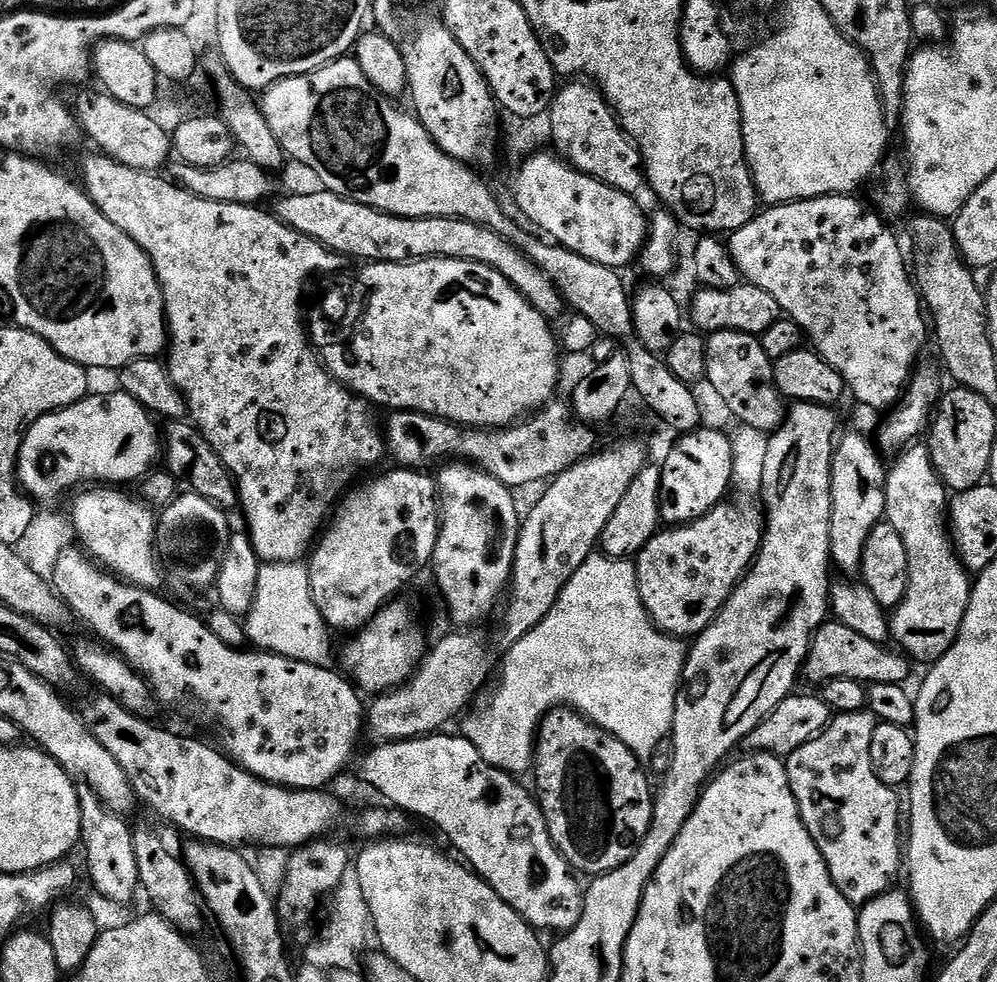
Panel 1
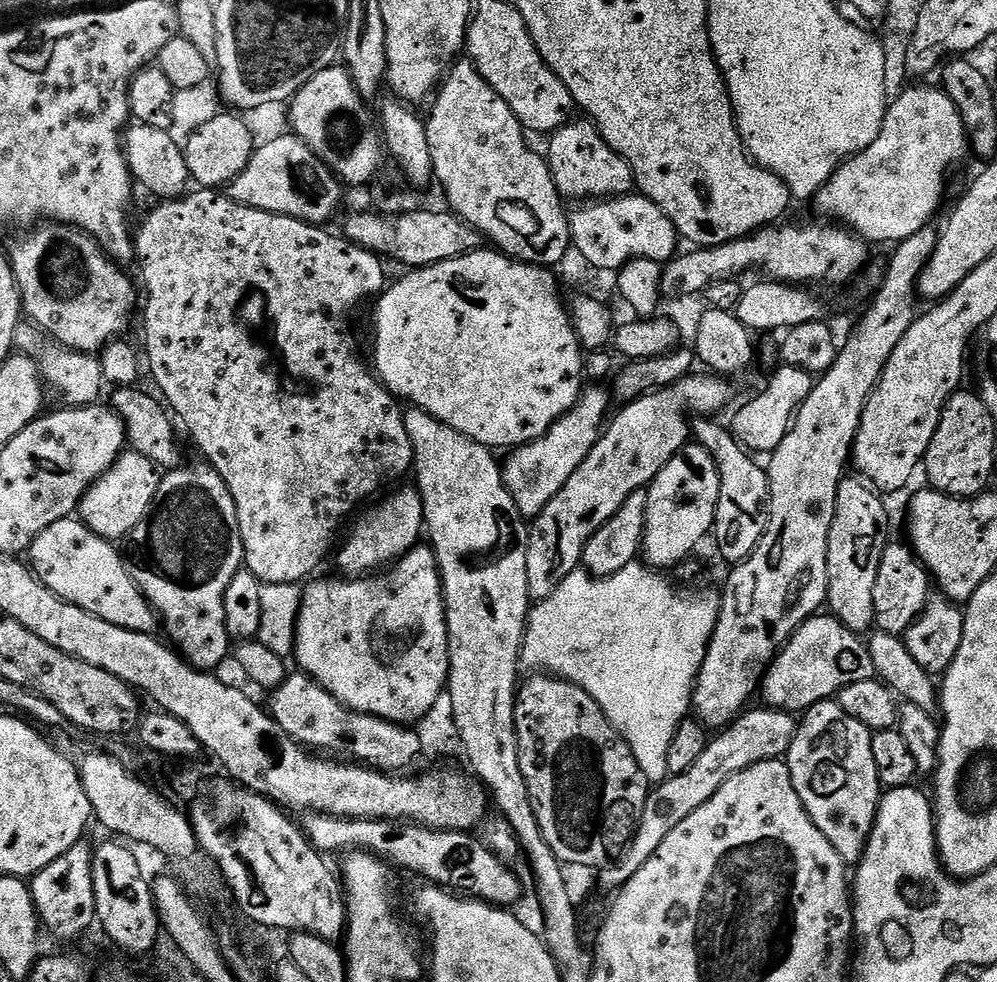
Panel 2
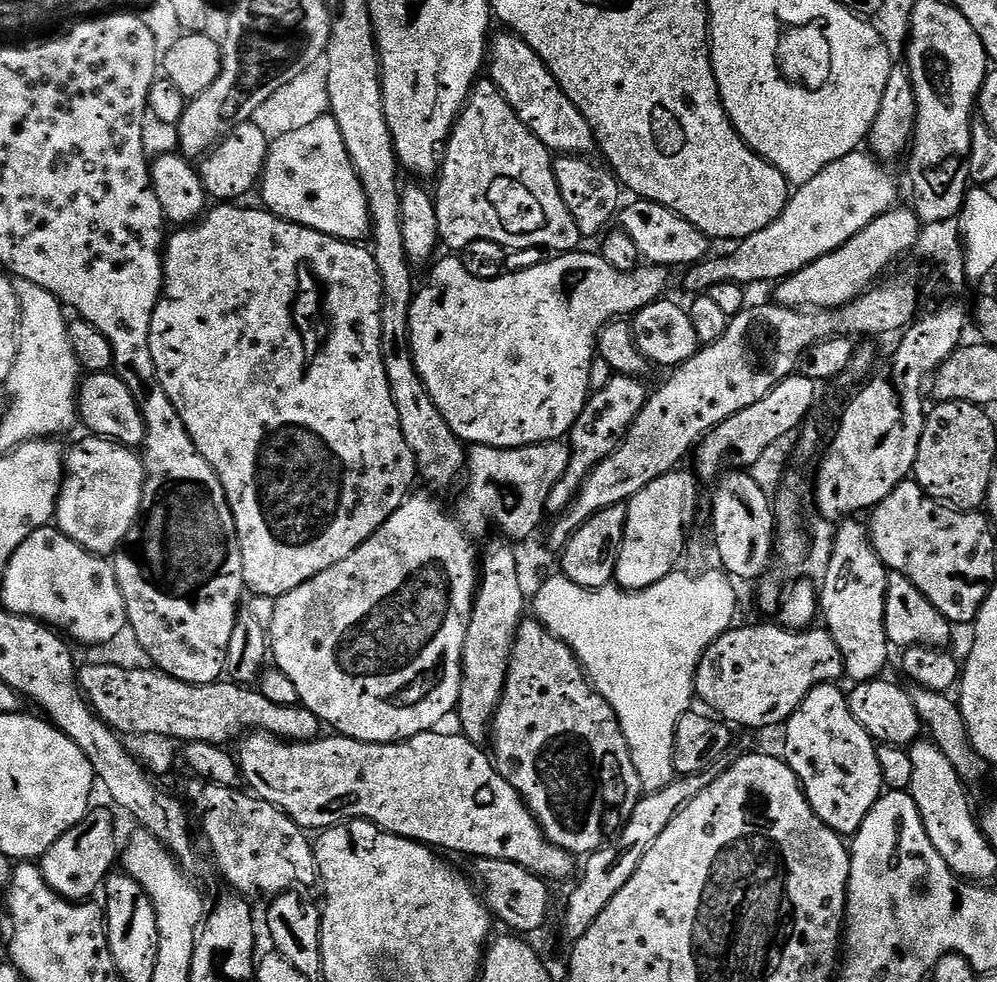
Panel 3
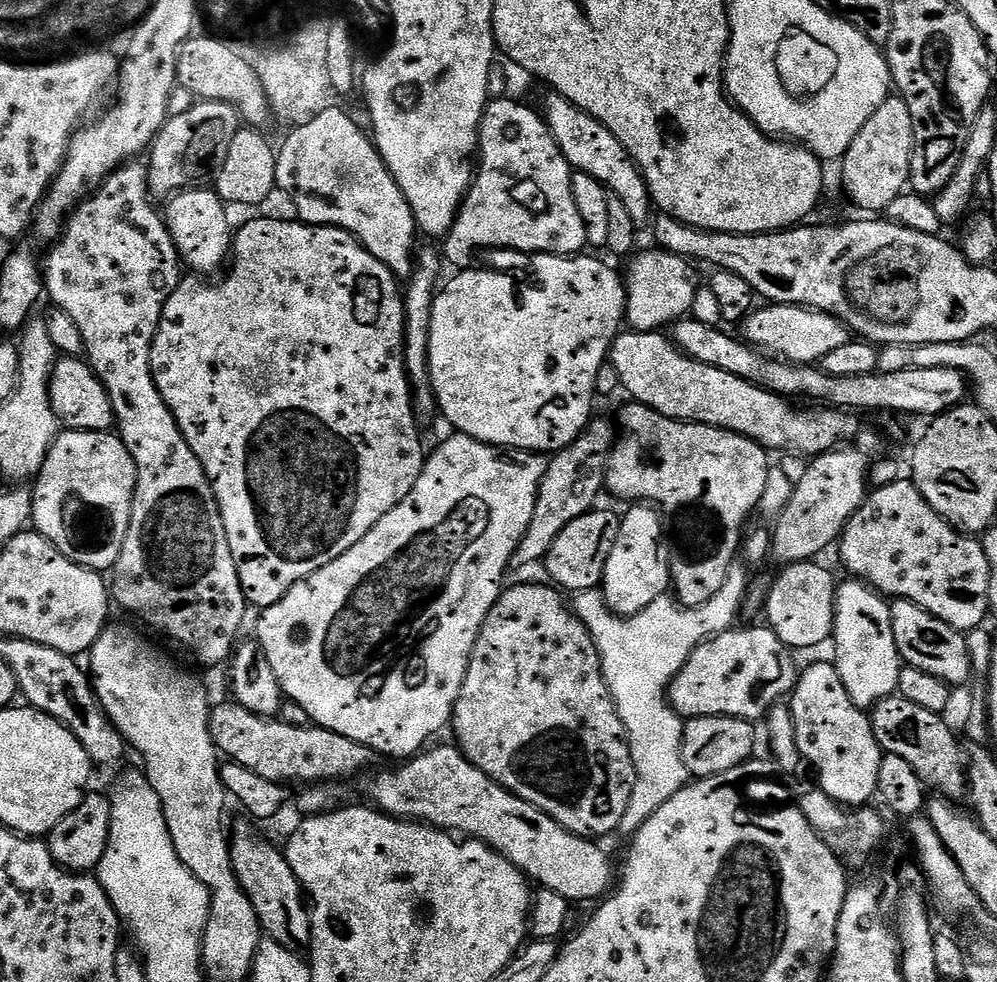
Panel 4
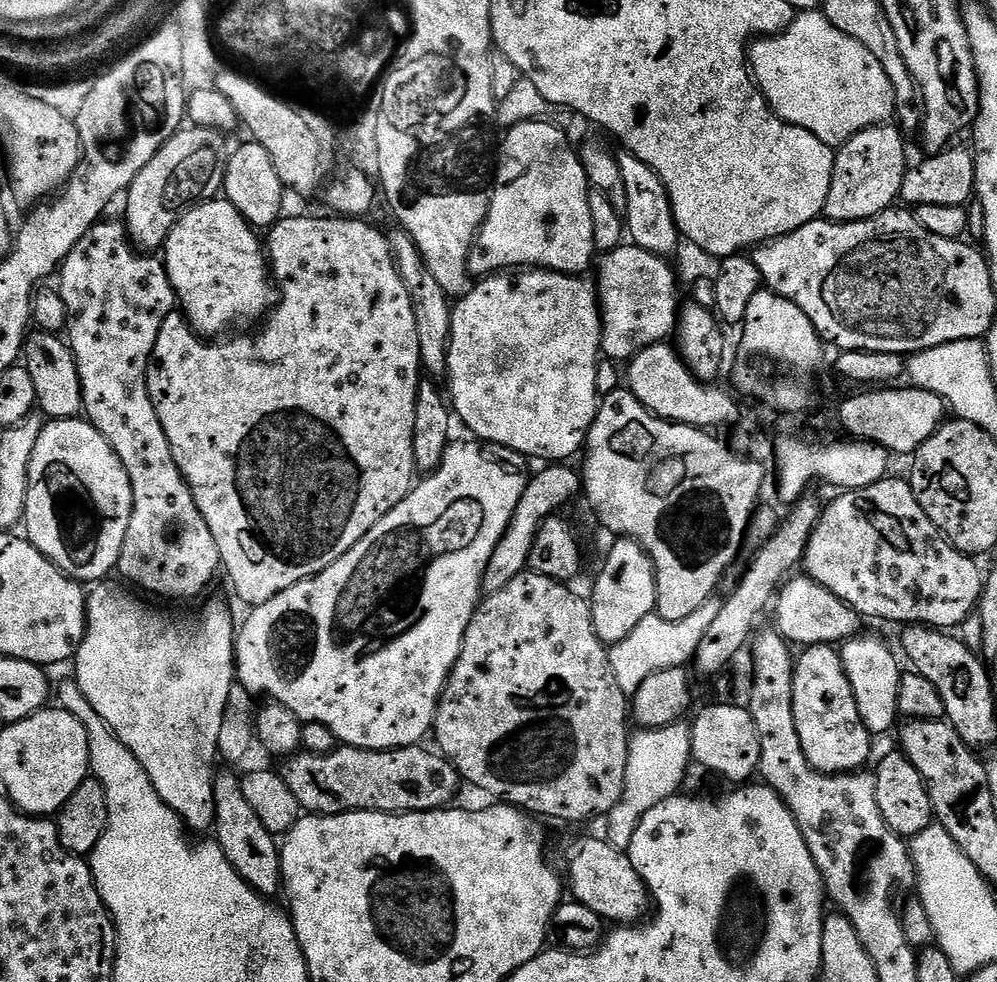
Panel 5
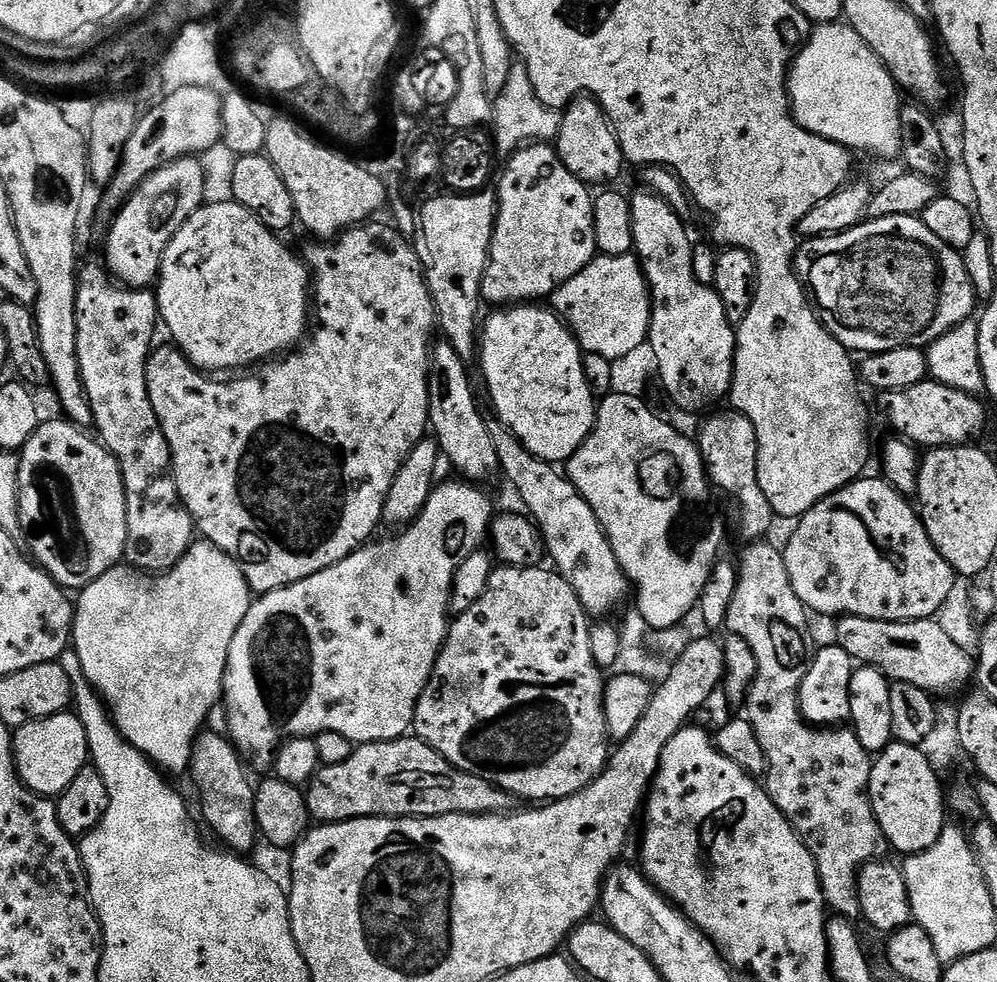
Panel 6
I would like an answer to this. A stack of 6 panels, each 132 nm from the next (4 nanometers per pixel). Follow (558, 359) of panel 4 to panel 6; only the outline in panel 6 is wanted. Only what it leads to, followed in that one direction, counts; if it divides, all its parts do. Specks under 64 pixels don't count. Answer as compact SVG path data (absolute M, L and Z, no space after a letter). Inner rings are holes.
M524 302L519 306L504 306L496 312L492 317L483 321L478 337L478 365L480 364L480 372L484 375L484 384L488 387L488 400L492 403L495 419L501 420L514 435L520 439L522 446L526 446L526 450L530 450L530 454L534 454L538 458L548 461L549 464L557 466L563 465L576 451L582 446L582 442L586 442L586 438L592 432L592 428L596 424L596 410L598 407L597 397L594 395L592 387L586 382L586 374L584 373L584 356L580 344L576 341L576 336L567 324L556 315L555 312L547 307L537 306L532 302Z

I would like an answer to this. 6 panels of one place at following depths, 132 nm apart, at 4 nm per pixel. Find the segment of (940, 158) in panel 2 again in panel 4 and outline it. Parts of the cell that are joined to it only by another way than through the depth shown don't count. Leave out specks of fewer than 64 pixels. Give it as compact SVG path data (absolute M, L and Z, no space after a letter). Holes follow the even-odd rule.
M663 250L655 251L637 251L631 257L632 265L629 266L628 272L626 271L626 324L633 332L654 332L675 325L676 321L685 319L691 313L696 297L698 281L692 273L693 265L683 256Z

